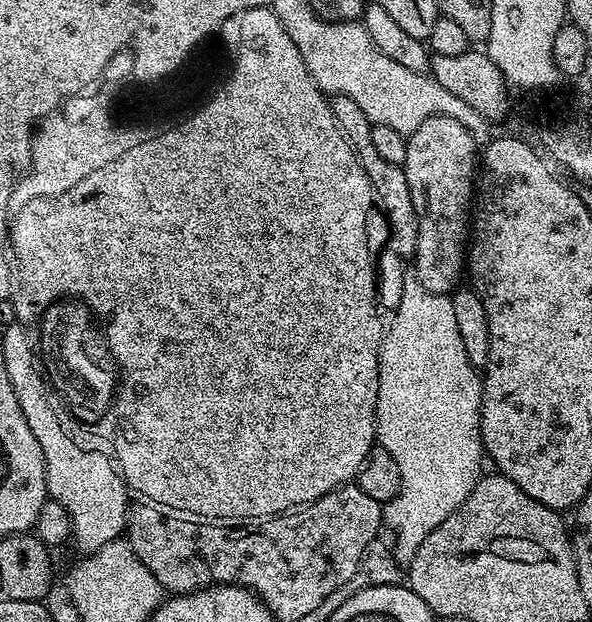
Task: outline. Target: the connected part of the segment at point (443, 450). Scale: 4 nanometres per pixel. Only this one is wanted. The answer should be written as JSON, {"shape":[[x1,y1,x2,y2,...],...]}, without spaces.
{"shape":[[408,275,404,279,403,299,400,300,398,307,397,322,394,324,393,329,386,331,386,336,380,346,378,394,376,395,376,415,374,416,374,435,377,444,384,451,388,451,388,455,392,455,392,459,396,459,396,467,400,467,402,490,399,491,396,499,383,504,382,523,387,530,390,528,390,533,394,536,392,548,396,559,403,567,409,566,410,560,416,555,416,551,420,551,420,543,424,543,424,539,428,539,428,535,432,535,432,531,436,531,436,527,440,527,440,523,444,523,444,519,448,519,448,515,452,515,452,511,456,511,456,507,460,507,460,503,464,503,464,499,468,499,468,495,472,495,472,487,476,487,479,477,483,476,482,378,483,374,480,372,479,366,473,365,464,352,464,342,460,339,460,330,456,324,456,315,450,297,444,293,424,291,424,287,420,287,418,278]]}

